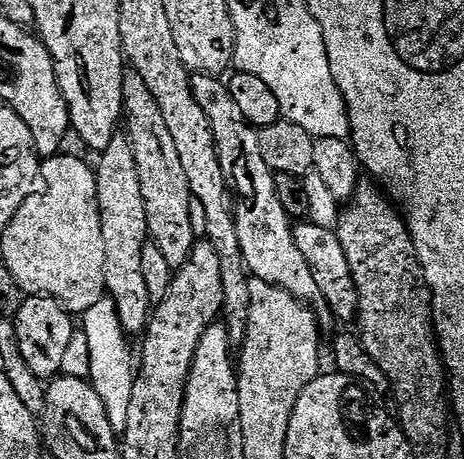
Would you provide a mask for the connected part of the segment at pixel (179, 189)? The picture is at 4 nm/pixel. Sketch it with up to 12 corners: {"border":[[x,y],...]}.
{"border":[[123,79],[149,241],[176,271],[199,240],[193,192],[151,87]]}

